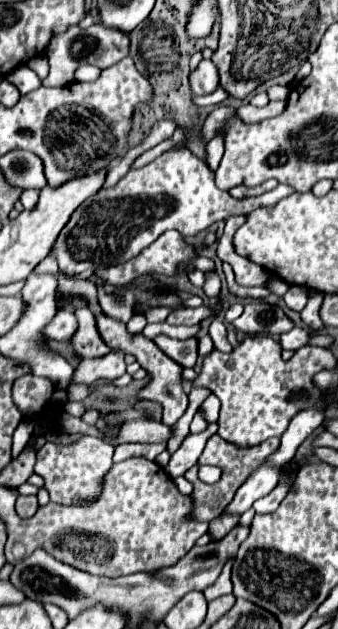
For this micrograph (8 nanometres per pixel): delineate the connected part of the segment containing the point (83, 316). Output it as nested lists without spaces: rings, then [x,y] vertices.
[[[86,306],[78,308],[78,334],[74,334],[74,342],[68,342],[68,346],[84,358],[94,358],[110,352],[98,334],[94,314]]]

